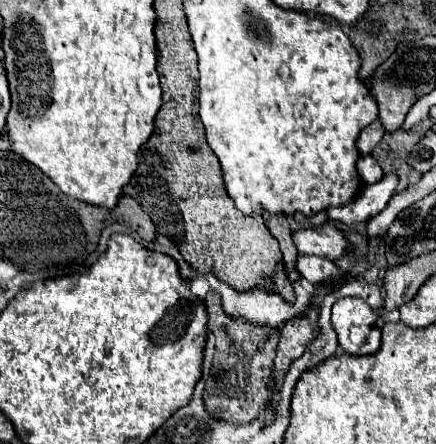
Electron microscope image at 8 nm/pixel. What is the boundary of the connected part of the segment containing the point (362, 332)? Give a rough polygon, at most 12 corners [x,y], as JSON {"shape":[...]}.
{"shape":[[363,299],[333,305],[333,329],[351,355],[381,345],[383,317]]}

